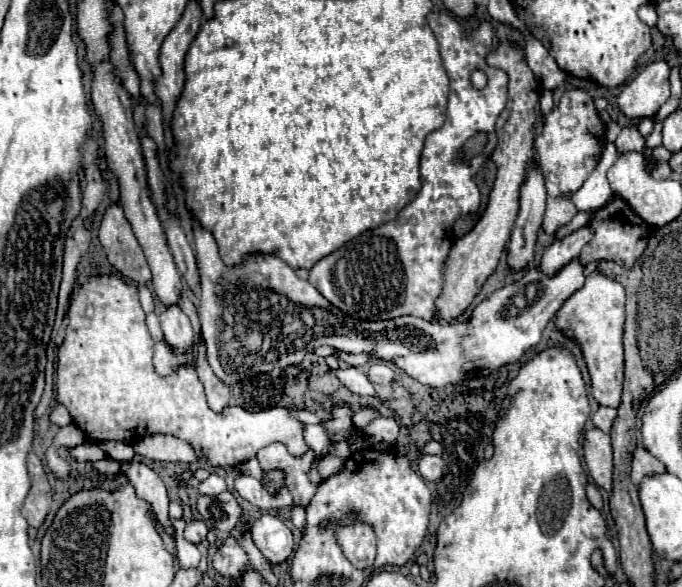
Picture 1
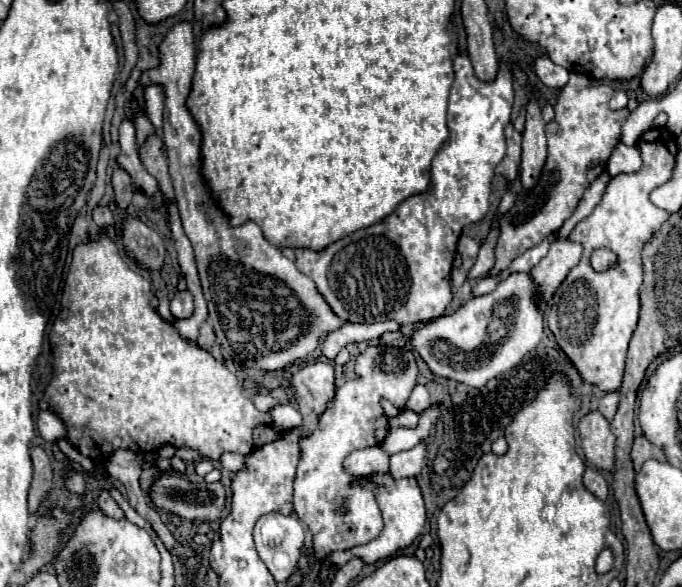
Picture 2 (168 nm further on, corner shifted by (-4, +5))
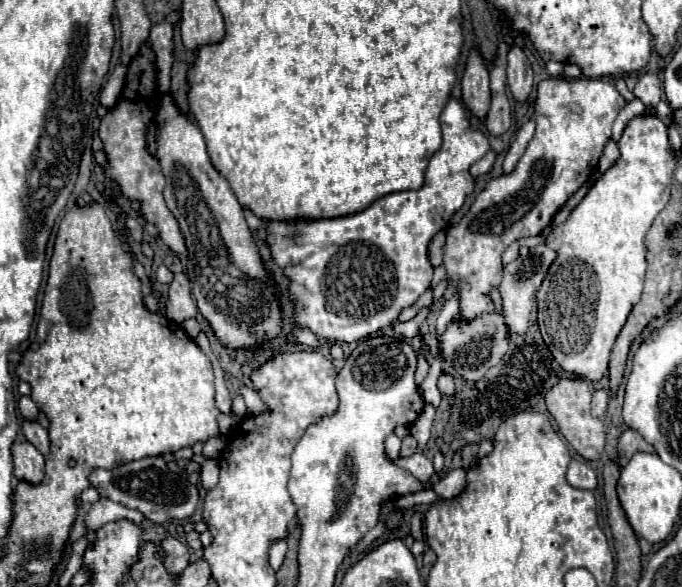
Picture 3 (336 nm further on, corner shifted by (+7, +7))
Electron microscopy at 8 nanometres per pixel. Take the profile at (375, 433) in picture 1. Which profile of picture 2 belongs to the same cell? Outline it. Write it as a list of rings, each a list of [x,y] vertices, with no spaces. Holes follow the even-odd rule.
[[[402,412],[400,416],[388,418],[390,428],[398,428],[398,426],[414,426],[418,422],[418,414],[416,412]]]

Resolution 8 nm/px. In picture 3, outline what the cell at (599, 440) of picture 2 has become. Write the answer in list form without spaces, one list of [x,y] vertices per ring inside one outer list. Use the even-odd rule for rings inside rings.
[[[561,378],[557,384],[551,386],[551,390],[545,394],[545,404],[549,414],[555,418],[561,434],[567,438],[567,442],[585,458],[585,460],[597,460],[605,448],[605,428],[603,422],[591,414],[591,390],[585,378]]]

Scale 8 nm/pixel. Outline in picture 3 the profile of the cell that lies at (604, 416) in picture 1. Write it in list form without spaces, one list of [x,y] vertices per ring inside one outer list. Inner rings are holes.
[[[595,390],[593,392],[593,402],[591,402],[591,412],[595,414],[595,416],[603,416],[605,412],[607,412],[607,392],[605,390]]]

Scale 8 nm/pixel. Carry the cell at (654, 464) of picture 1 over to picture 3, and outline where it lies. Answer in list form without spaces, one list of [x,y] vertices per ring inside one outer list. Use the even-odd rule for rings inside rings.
[[[629,428],[629,430],[625,430],[619,436],[619,440],[617,440],[617,452],[619,452],[617,464],[623,468],[635,452],[655,452],[655,450],[653,450],[653,446],[649,442],[645,442],[645,438],[639,432]]]

